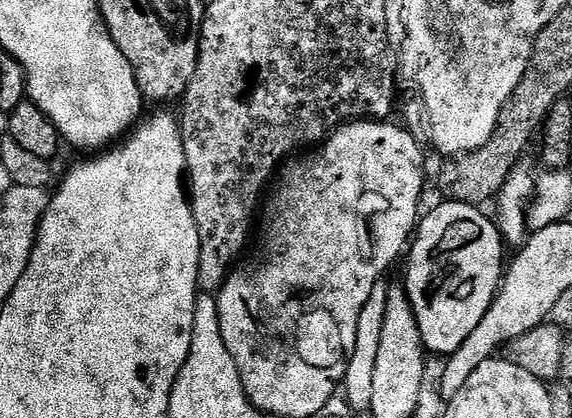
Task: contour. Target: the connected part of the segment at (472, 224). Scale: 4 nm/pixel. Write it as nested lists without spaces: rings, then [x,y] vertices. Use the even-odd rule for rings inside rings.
[[[455,200],[441,203],[427,216],[425,213],[417,225],[408,248],[408,255],[405,257],[407,260],[404,287],[418,323],[423,349],[430,354],[439,352],[442,358],[446,358],[462,345],[464,338],[468,338],[468,334],[472,334],[476,326],[480,326],[484,314],[488,314],[492,306],[494,295],[498,293],[504,275],[504,260],[502,264],[504,241],[498,233],[497,223],[491,217],[489,220],[482,213],[485,211],[481,207],[461,204]]]

